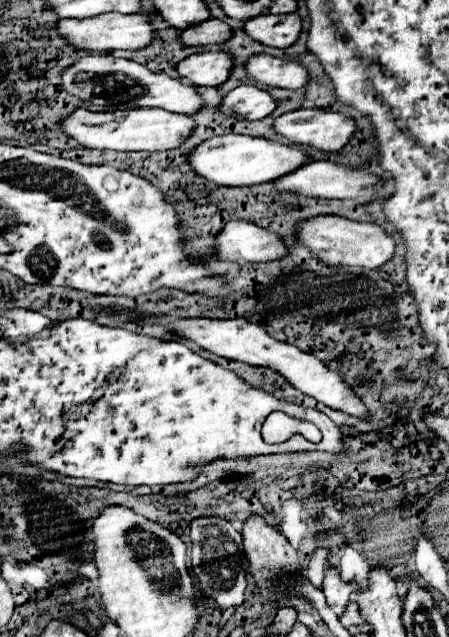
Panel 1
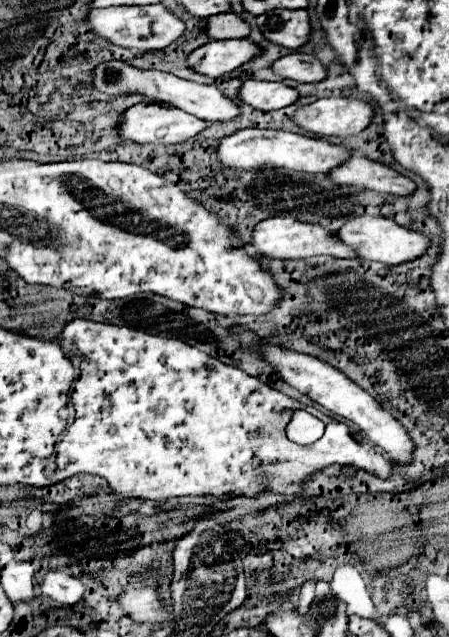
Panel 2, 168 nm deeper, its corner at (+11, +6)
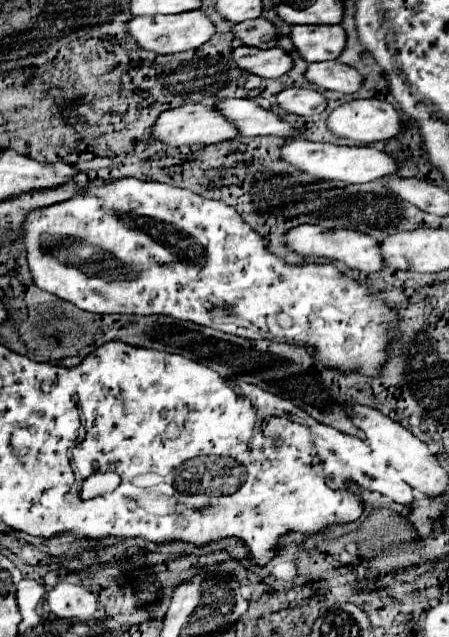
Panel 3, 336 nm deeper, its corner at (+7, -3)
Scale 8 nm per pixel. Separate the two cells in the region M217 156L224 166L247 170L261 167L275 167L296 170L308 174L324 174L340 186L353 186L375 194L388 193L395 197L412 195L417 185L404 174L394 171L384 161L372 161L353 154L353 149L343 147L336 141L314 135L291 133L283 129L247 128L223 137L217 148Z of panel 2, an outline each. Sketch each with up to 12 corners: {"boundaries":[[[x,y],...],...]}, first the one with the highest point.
{"boundaries":[[[247,128],[223,137],[224,166],[327,175],[353,149],[314,135]],[[352,154],[327,174],[340,186],[412,195],[417,185],[384,161]]]}

